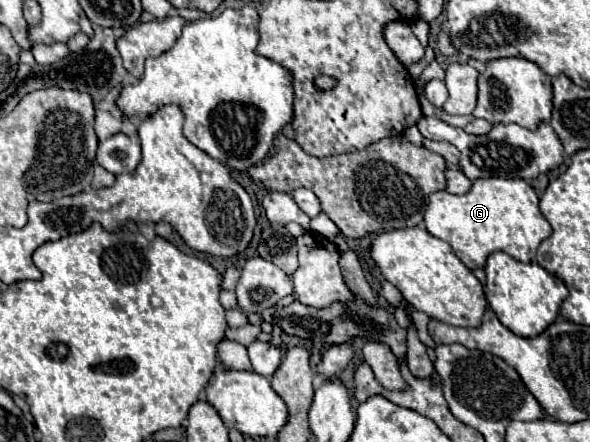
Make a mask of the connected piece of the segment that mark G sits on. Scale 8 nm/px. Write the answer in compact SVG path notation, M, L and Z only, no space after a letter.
M480 178L474 180L470 192L458 196L446 190L430 194L424 214L426 230L450 244L454 254L470 268L482 268L490 252L502 250L516 260L534 262L536 250L544 238L552 234L552 226L538 208L536 190L520 178Z

